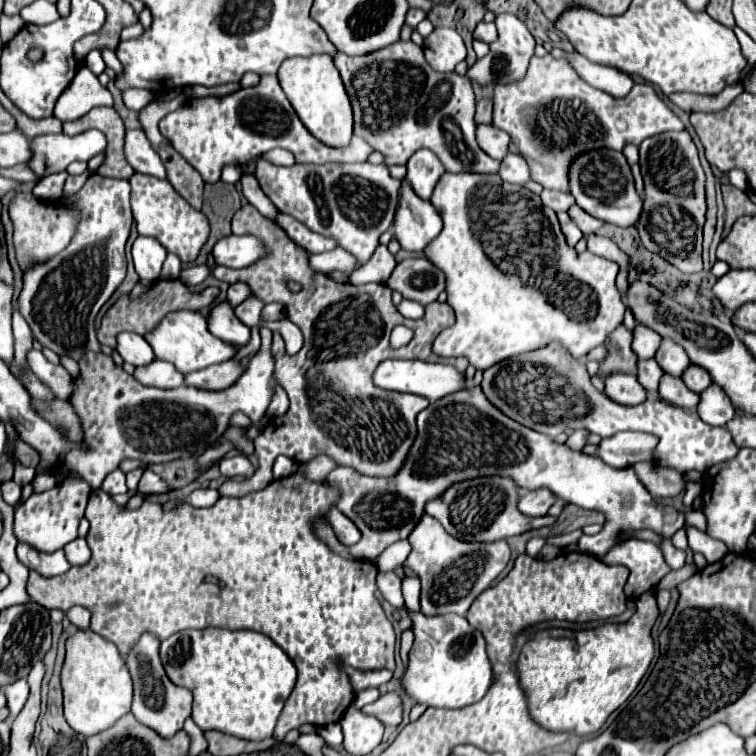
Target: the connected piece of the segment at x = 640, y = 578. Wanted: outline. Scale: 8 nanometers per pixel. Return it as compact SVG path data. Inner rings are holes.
M628 539L618 543L600 561L604 561L606 565L624 565L630 569L630 576L624 587L629 599L638 599L642 593L654 589L658 581L666 573L670 573L660 547L642 539Z

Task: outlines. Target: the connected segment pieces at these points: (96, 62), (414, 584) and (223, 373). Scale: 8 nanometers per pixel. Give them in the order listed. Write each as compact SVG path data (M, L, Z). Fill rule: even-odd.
M94 49L94 51L90 51L90 53L86 55L84 65L86 65L88 69L92 69L94 75L100 75L100 73L106 69L106 63L104 63L104 59L102 59L102 55L100 55L98 49Z
M402 581L402 593L406 599L406 607L412 611L420 611L420 581Z
M230 359L214 367L204 367L202 371L192 371L190 375L184 375L184 379L186 379L186 385L192 385L198 389L220 391L230 387L242 373L244 373L244 367L240 367L240 361Z

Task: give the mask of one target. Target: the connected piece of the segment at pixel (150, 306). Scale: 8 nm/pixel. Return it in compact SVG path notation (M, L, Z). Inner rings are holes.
M158 279L146 293L142 293L138 299L132 299L130 293L122 295L102 317L100 329L98 329L98 341L106 347L116 347L116 335L122 331L132 331L138 335L144 335L148 331L152 331L160 319L170 313L170 311L178 311L178 309L192 309L198 311L200 307L212 305L212 301L218 297L218 289L216 287L208 287L202 293L192 293L180 279Z

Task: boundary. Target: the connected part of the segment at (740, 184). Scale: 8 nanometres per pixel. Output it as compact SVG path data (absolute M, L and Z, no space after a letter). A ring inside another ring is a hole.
M732 169L732 171L728 173L728 177L730 177L730 183L732 183L734 187L738 187L738 189L746 191L748 183L746 183L746 173L744 173L742 169Z

